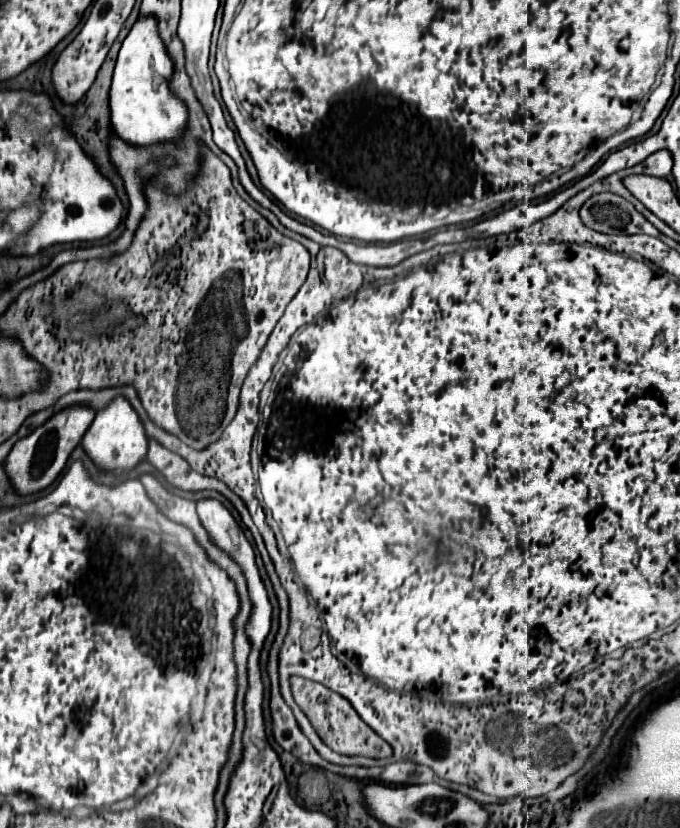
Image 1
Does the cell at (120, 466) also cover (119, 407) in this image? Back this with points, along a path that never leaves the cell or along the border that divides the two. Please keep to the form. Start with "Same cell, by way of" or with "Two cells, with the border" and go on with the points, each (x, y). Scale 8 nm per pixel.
Same cell, by way of (130, 432)

